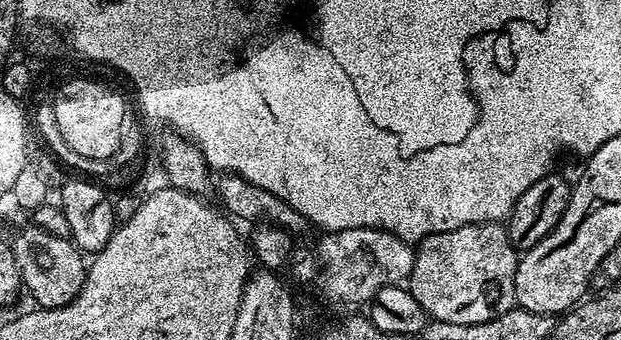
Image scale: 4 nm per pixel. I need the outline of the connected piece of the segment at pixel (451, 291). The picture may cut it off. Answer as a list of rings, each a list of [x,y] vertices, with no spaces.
[[[477,222],[471,226],[456,228],[447,234],[433,234],[432,236],[423,238],[421,242],[417,243],[414,251],[414,267],[408,279],[408,288],[412,292],[412,296],[416,296],[416,300],[420,300],[420,308],[424,308],[424,312],[431,319],[436,321],[448,321],[451,324],[480,324],[481,322],[490,321],[493,318],[499,317],[516,306],[514,301],[516,280],[514,277],[516,276],[519,257],[519,251],[515,250],[510,242],[509,236],[506,234],[505,225],[496,222]]]

